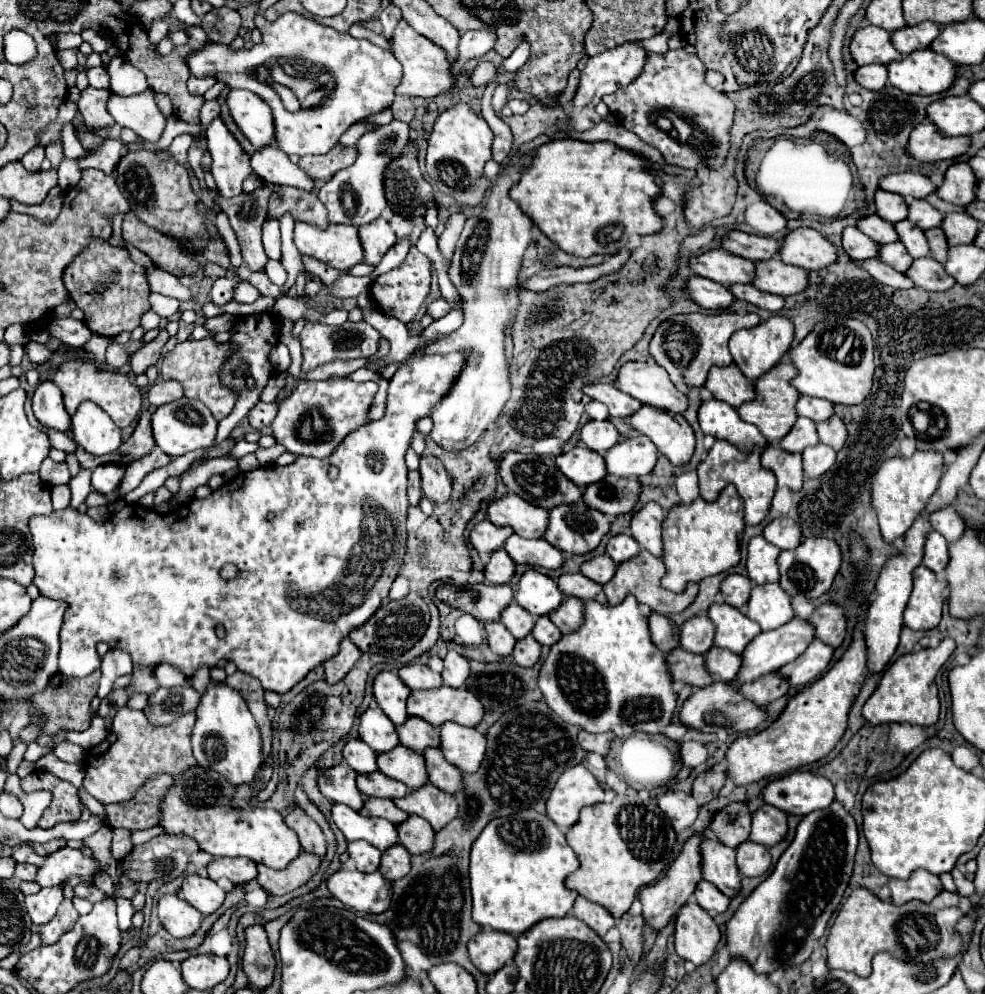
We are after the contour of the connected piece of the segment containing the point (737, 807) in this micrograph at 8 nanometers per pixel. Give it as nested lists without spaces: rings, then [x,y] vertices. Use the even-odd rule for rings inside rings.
[[[733,802],[721,812],[717,812],[711,820],[711,830],[721,840],[721,844],[729,848],[737,848],[739,844],[749,840],[751,832],[751,814],[743,802]],[[735,818],[735,820],[731,820]]]

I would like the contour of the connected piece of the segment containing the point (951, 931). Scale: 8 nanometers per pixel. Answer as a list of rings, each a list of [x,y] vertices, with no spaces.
[[[855,888],[841,906],[829,936],[827,936],[827,964],[831,970],[841,968],[859,976],[871,974],[871,958],[877,952],[891,952],[903,962],[929,962],[941,956],[955,956],[961,950],[961,936],[955,932],[955,924],[965,914],[959,908],[937,910],[931,904],[907,902],[895,906],[879,900],[865,888]]]

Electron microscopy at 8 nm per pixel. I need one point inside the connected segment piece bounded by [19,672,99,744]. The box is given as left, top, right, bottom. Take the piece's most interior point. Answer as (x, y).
(66, 702)

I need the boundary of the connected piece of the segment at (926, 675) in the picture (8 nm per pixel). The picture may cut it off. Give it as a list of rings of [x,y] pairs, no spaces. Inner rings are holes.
[[[945,638],[937,648],[923,648],[913,654],[905,654],[897,658],[883,674],[881,684],[873,692],[873,696],[863,706],[863,716],[871,724],[893,724],[907,722],[917,726],[933,726],[939,718],[939,696],[935,686],[935,676],[947,658],[955,650],[955,640]]]

